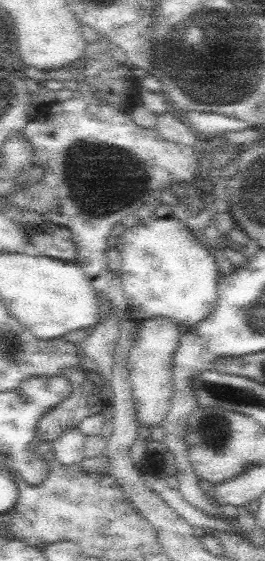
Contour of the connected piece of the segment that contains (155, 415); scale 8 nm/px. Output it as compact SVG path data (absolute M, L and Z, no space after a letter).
M162 317L140 322L138 327L137 338L128 358L129 380L133 388L137 420L153 429L162 424L171 410L174 394L174 358L182 332L179 330L179 325L169 318Z

